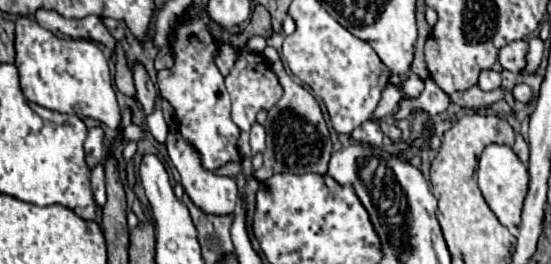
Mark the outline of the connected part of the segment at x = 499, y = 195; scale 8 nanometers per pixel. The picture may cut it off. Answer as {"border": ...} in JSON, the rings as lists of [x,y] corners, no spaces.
{"border":[[[490,144],[482,156],[480,156],[480,166],[478,166],[478,186],[482,190],[484,200],[488,202],[490,210],[496,214],[496,218],[512,232],[516,234],[516,228],[520,224],[520,212],[522,212],[522,202],[528,190],[528,170],[526,166],[518,160],[518,156],[512,152],[510,146],[500,146],[500,144]]]}

